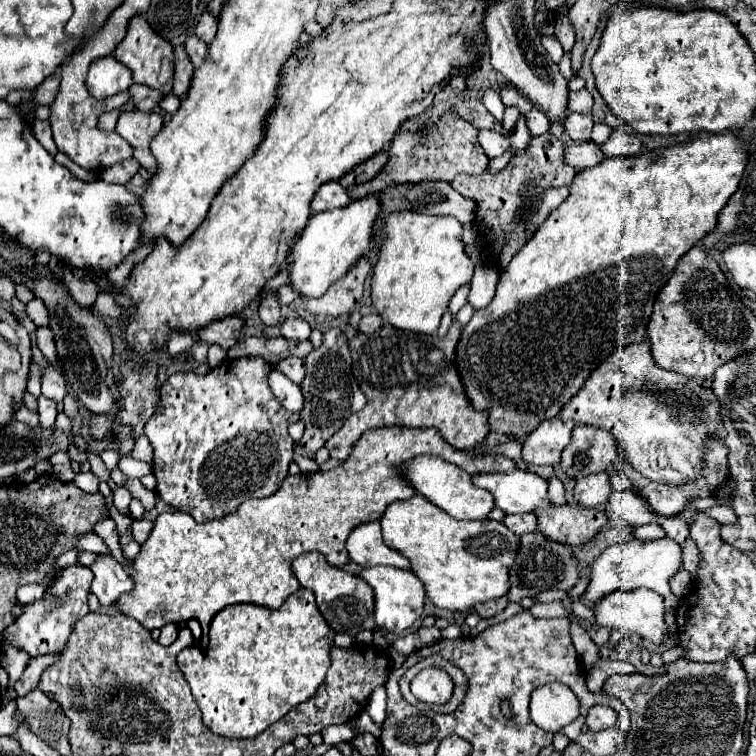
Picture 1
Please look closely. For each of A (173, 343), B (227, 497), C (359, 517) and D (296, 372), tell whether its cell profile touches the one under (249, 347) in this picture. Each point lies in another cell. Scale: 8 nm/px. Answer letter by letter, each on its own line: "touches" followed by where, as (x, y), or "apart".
A: apart
B: touches (252, 357)
C: apart
D: touches (289, 357)

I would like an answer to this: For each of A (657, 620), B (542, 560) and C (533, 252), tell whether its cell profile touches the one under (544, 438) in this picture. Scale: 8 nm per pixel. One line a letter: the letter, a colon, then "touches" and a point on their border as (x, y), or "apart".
A: apart
B: apart
C: touches (538, 424)

